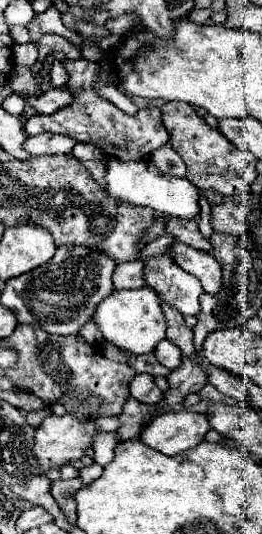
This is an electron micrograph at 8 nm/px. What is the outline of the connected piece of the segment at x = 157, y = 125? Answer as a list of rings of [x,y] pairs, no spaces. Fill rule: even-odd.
[[[58,56],[64,64],[64,68],[70,74],[69,81],[66,86],[74,96],[74,102],[70,106],[66,106],[64,110],[58,110],[54,114],[40,114],[40,116],[32,116],[26,120],[26,134],[28,136],[36,136],[40,132],[58,132],[58,134],[70,134],[72,138],[76,138],[78,142],[92,142],[98,148],[102,148],[108,156],[118,156],[122,160],[142,160],[148,158],[156,148],[160,148],[162,144],[168,142],[168,132],[162,126],[162,116],[158,108],[144,108],[138,110],[136,116],[128,116],[124,114],[120,108],[116,108],[114,104],[110,104],[108,100],[102,100],[92,84],[96,80],[96,72],[98,72],[98,64],[88,62],[88,60],[66,60],[62,56]]]

